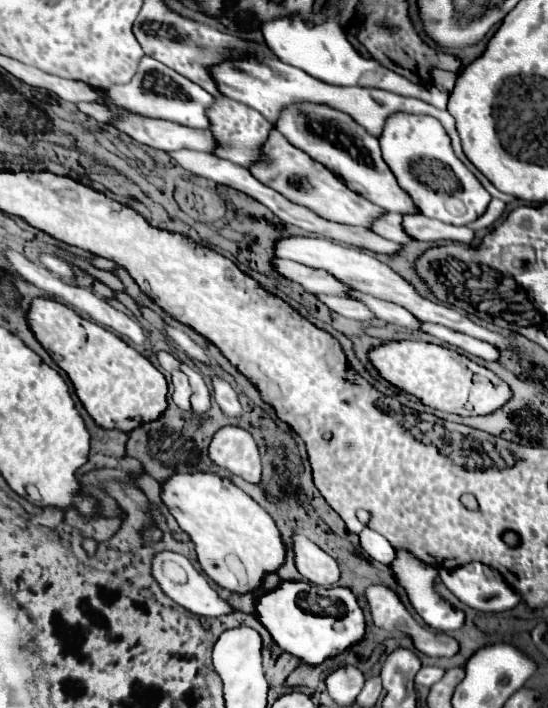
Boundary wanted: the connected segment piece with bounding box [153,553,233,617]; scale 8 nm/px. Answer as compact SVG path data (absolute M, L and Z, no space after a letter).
M157 553L153 557L153 577L157 579L157 583L161 585L163 593L167 597L171 597L175 603L183 605L185 609L189 609L195 615L203 615L203 617L223 617L229 615L233 611L233 607L223 601L217 591L207 583L205 575L201 575L189 559L185 559L179 553Z

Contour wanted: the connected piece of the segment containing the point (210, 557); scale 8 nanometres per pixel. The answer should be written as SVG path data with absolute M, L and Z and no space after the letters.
M201 471L177 473L163 483L161 499L195 543L203 573L219 587L241 595L253 593L265 575L277 573L285 563L285 545L273 517L229 479Z

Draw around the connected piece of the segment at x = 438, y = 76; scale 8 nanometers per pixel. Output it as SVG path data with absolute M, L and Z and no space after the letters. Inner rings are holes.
M433 69L433 71L435 71L435 75L433 75L433 83L435 83L441 91L451 93L457 75L453 75L453 73L445 73L445 71L439 71L439 69Z

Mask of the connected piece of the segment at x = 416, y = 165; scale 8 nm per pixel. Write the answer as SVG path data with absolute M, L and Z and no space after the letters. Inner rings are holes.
M395 113L387 119L379 143L385 163L395 173L399 185L413 197L423 215L449 225L469 225L485 213L491 195L453 155L451 141L437 119L425 115Z

